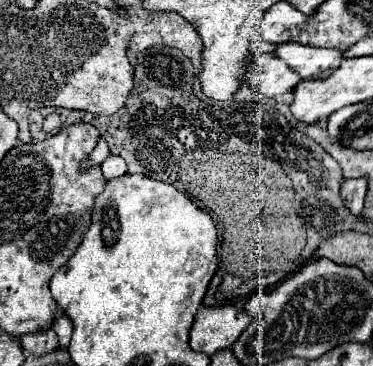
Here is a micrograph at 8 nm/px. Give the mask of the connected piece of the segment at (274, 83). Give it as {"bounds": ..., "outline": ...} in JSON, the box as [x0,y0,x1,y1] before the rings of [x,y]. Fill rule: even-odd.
{"bounds":[246,58,300,96],"outline":[[[272,58],[270,66],[264,68],[258,64],[252,66],[246,76],[246,82],[250,82],[264,96],[280,96],[292,92],[300,80],[300,74],[292,72],[286,62],[280,62],[280,58]]]}

